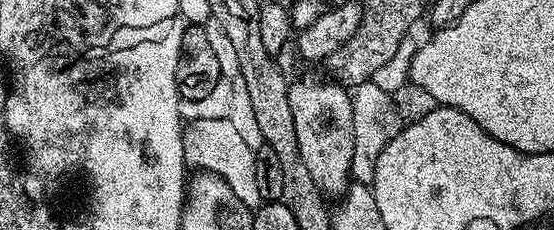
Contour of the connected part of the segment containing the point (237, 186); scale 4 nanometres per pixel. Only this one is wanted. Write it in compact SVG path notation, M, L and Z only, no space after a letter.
M232 117L186 121L181 132L185 161L194 171L217 174L224 178L245 206L256 208L261 205L263 199L255 185L255 150L252 145L249 147L248 140L241 135L240 128L233 121Z

